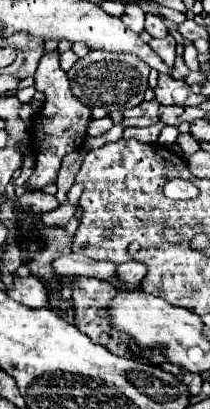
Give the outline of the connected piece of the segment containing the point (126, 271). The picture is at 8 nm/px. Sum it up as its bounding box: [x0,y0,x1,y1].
[117,261,147,287]

